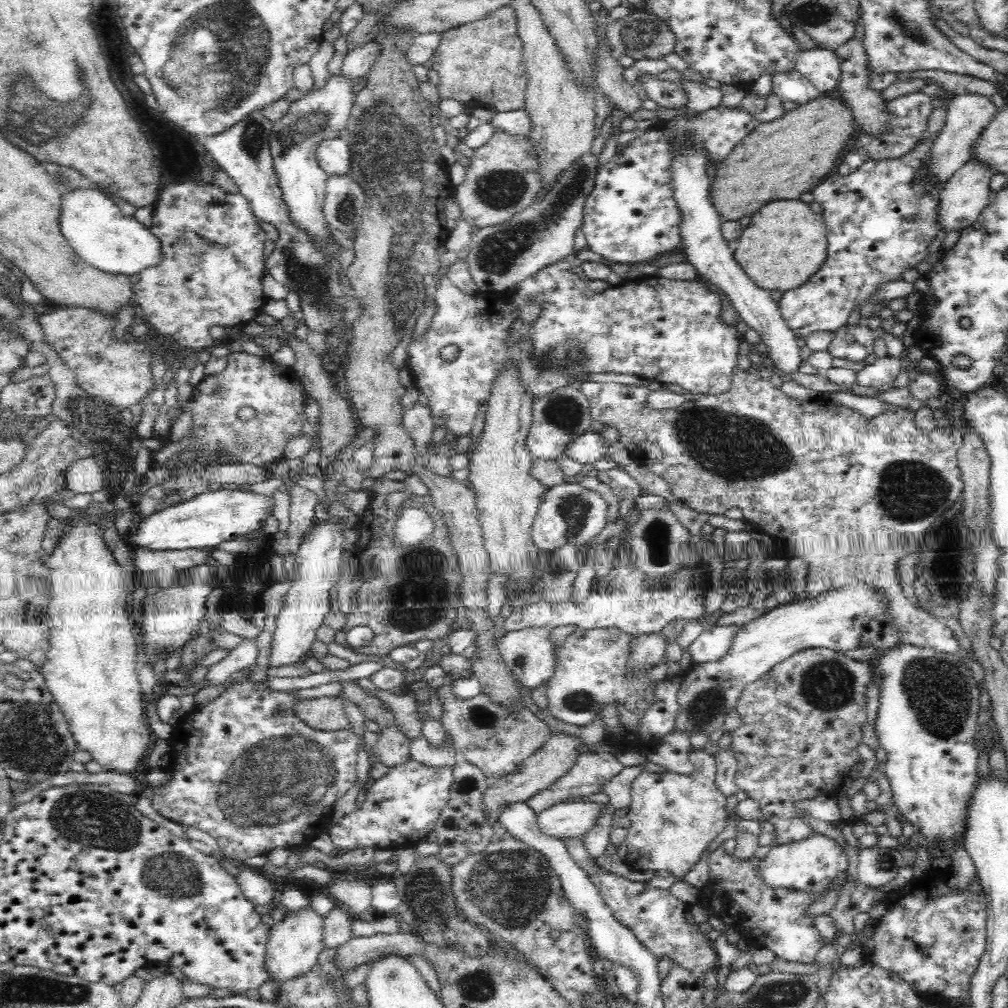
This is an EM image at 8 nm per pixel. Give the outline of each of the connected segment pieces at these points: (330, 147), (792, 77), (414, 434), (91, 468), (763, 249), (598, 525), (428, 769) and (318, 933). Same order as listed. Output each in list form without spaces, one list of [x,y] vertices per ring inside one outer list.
[[[347,139],[324,140],[316,150],[316,157],[320,169],[328,178],[346,176],[352,170],[352,154]]]
[[[798,71],[774,72],[772,89],[782,100],[799,104],[820,98],[818,89]]]
[[[420,403],[414,404],[410,410],[403,412],[400,427],[415,442],[417,449],[426,448],[434,432],[431,411]]]
[[[93,455],[74,460],[64,477],[71,495],[94,494],[103,487],[103,469]]]
[[[776,200],[762,206],[756,214],[752,214],[752,222],[740,233],[738,247],[734,250],[734,259],[748,279],[769,291],[798,288],[820,269],[826,256],[827,238],[823,216],[810,210],[808,204],[802,200]]]
[[[562,482],[556,486],[547,488],[543,494],[539,511],[533,520],[531,539],[538,549],[547,551],[556,550],[556,548],[560,548],[560,546],[564,546],[564,544],[568,544],[568,542],[581,546],[598,536],[607,526],[606,512],[607,503],[599,492],[584,488],[578,482]]]
[[[410,758],[403,764],[388,767],[388,772],[375,780],[372,786],[363,789],[365,801],[349,814],[346,814],[335,826],[328,828],[334,848],[338,850],[354,850],[354,848],[366,848],[371,846],[374,849],[412,849],[418,843],[424,841],[429,832],[434,831],[436,818],[440,816],[442,808],[450,800],[450,784],[452,784],[452,766],[424,766]]]
[[[308,905],[300,912],[287,912],[281,921],[269,927],[269,937],[264,954],[264,970],[268,971],[270,981],[275,984],[286,983],[287,980],[300,978],[302,975],[309,973],[309,970],[317,963],[321,949],[325,947],[324,943],[322,943],[322,924],[323,917],[320,916],[311,905]]]

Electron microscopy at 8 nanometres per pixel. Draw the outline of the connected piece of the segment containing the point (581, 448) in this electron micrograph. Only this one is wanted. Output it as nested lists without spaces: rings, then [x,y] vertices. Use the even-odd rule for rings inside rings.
[[[588,430],[574,438],[562,454],[576,459],[580,464],[592,464],[602,459],[609,452],[609,443],[600,432]]]

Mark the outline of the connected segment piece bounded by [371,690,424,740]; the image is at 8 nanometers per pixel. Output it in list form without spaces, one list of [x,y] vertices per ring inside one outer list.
[[[374,690],[371,694],[389,705],[394,715],[394,723],[408,739],[414,740],[422,735],[421,725],[424,722],[424,716],[420,714],[420,710],[415,709],[416,702],[410,693],[406,696],[395,696],[388,690]]]

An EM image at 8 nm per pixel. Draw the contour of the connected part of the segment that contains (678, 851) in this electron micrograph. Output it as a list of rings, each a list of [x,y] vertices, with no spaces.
[[[696,751],[688,755],[693,764],[689,774],[666,772],[657,774],[640,772],[631,784],[631,798],[629,806],[629,819],[631,825],[625,838],[626,858],[623,863],[632,870],[667,870],[671,875],[682,877],[690,871],[707,850],[712,842],[727,825],[726,797],[716,787],[715,765],[716,756],[709,756],[706,752]]]

